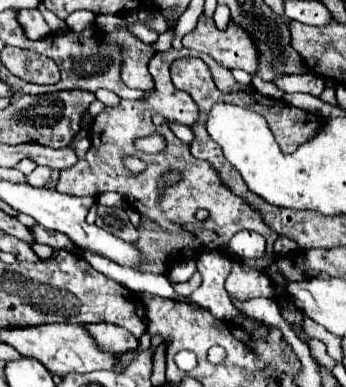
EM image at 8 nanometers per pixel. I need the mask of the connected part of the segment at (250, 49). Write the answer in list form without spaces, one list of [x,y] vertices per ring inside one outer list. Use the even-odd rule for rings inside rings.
[[[201,16],[195,30],[183,38],[183,46],[209,54],[219,66],[227,70],[245,70],[255,74],[257,70],[257,48],[245,30],[233,22],[225,32],[219,32],[211,18]]]

